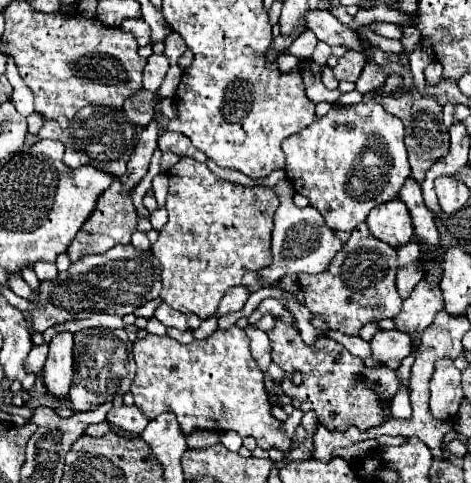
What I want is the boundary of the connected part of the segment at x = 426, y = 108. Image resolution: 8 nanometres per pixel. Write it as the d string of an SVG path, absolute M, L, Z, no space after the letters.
M359 35L361 41L363 41L363 47L367 51L367 61L381 67L385 71L385 77L389 75L399 75L401 77L401 85L391 91L391 93L383 93L381 87L375 91L375 97L377 101L389 111L393 113L395 117L399 117L405 125L405 145L407 145L407 153L409 153L409 163L411 163L411 175L421 183L425 179L425 173L429 171L429 167L443 159L447 153L449 153L449 131L443 123L443 107L435 101L435 99L429 99L429 97L423 97L415 87L413 87L413 77L411 77L411 71L409 67L401 65L399 63L399 57L393 55L393 53L387 53L387 51L381 51L377 45L373 45L367 37Z

